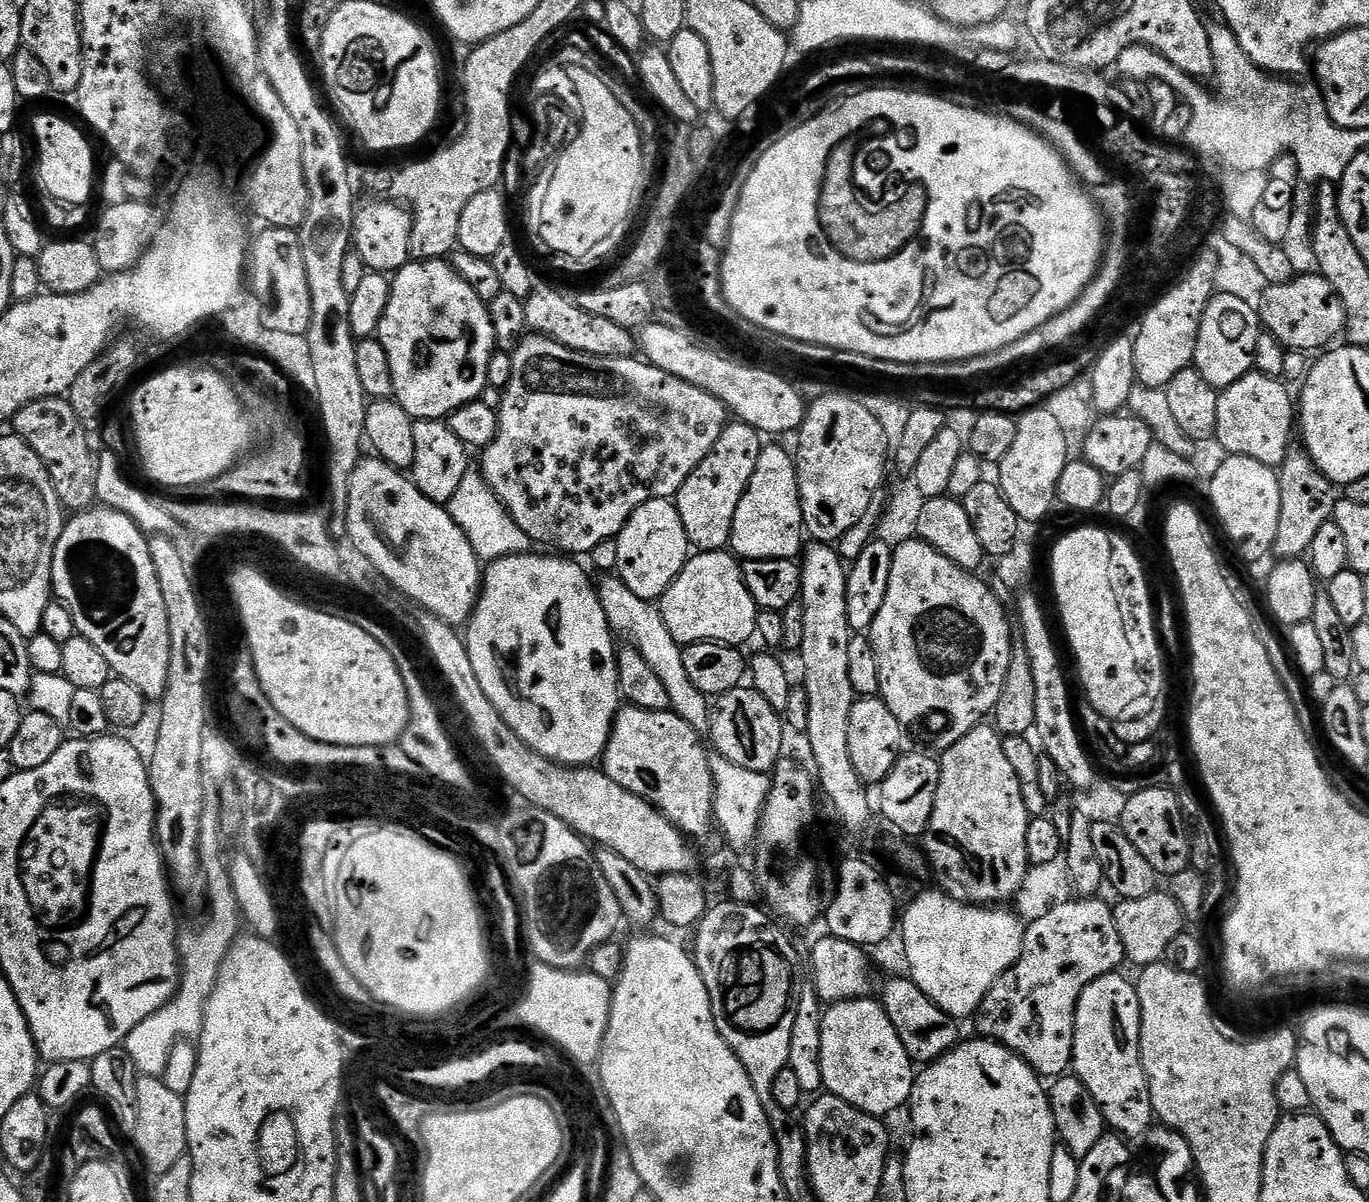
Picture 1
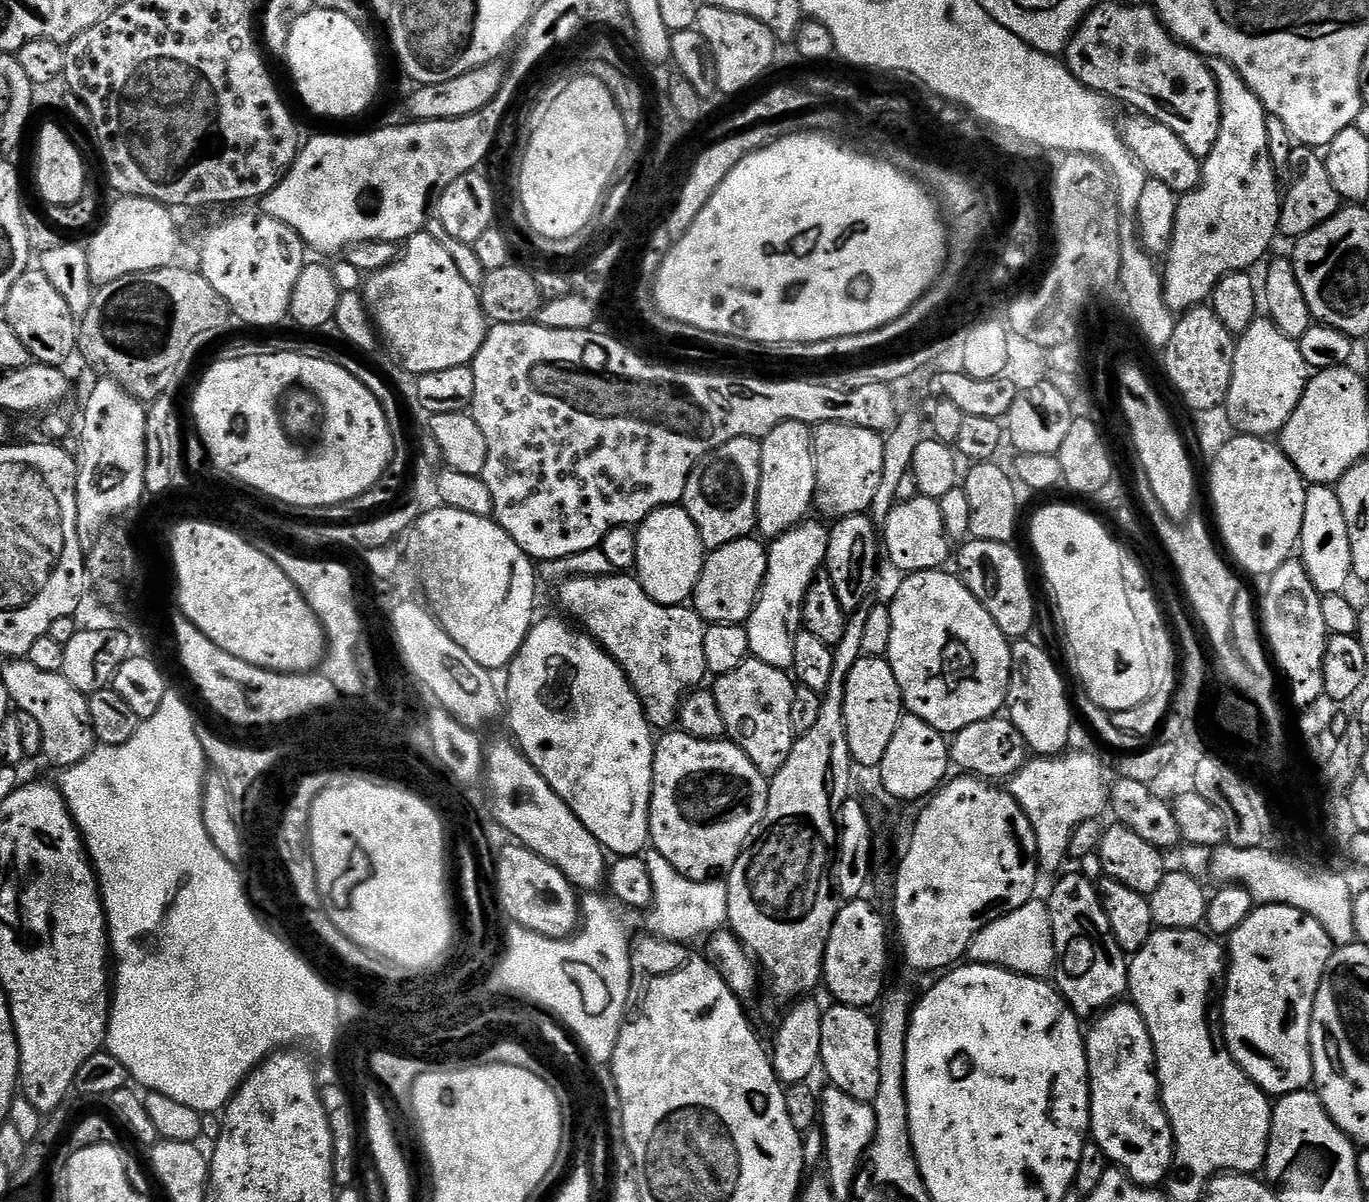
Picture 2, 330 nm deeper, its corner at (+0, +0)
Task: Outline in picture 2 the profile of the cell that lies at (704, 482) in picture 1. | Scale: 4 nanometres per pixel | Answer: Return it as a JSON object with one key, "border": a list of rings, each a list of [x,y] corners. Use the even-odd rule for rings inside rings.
{"border":[[[734,438],[718,446],[696,465],[686,482],[682,506],[690,514],[705,549],[721,548],[735,540],[749,539],[757,531],[758,482],[762,478],[760,440]]]}

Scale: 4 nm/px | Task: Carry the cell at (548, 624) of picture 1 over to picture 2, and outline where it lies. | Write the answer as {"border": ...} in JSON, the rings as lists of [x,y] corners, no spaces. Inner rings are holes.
{"border":[[[540,619],[533,623],[532,628],[528,631],[528,637],[522,642],[520,653],[512,659],[512,663],[506,669],[506,675],[508,675],[506,720],[508,716],[508,724],[512,727],[513,732],[511,735],[525,758],[536,767],[538,774],[542,774],[542,778],[546,778],[546,782],[550,782],[550,786],[562,798],[562,802],[566,802],[566,806],[570,806],[570,810],[574,810],[574,814],[580,819],[582,826],[586,826],[586,830],[590,830],[590,834],[594,834],[596,841],[609,853],[616,856],[639,856],[650,844],[648,814],[650,794],[652,793],[652,763],[656,753],[654,729],[648,723],[648,719],[644,717],[644,708],[640,705],[638,694],[630,686],[626,674],[618,666],[616,659],[605,652],[587,632],[577,630],[571,623],[568,624],[563,624],[560,620]]]}

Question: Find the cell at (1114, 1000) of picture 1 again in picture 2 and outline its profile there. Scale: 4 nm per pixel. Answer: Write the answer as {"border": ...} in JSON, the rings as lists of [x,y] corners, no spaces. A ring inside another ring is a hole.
{"border":[[[1117,1002],[1106,1011],[1103,1011],[1096,1019],[1096,1025],[1087,1029],[1084,1049],[1088,1059],[1088,1085],[1090,1086],[1090,1110],[1092,1111],[1092,1126],[1090,1129],[1091,1139],[1104,1151],[1109,1161],[1119,1168],[1128,1179],[1141,1186],[1160,1186],[1168,1179],[1168,1173],[1172,1171],[1172,1127],[1168,1121],[1168,1115],[1164,1113],[1164,1105],[1160,1102],[1160,1081],[1156,1079],[1156,1055],[1152,1039],[1148,1033],[1146,1022],[1142,1014],[1131,1002]]]}

